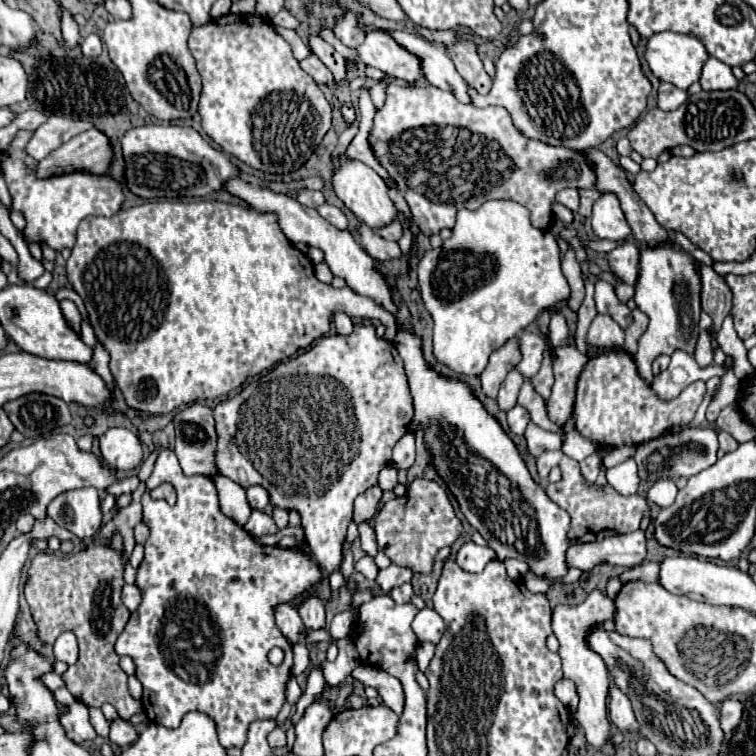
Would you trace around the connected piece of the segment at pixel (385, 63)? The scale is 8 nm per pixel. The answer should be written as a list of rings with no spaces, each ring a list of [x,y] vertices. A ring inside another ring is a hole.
[[[375,30],[365,36],[365,42],[357,46],[357,56],[363,64],[379,68],[409,84],[421,78],[421,60],[401,48],[387,32]]]

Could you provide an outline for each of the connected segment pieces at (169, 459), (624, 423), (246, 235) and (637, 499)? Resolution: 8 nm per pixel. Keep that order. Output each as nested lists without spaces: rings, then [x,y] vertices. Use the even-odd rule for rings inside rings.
[[[165,448],[161,450],[157,462],[155,462],[155,468],[151,472],[151,476],[147,478],[145,482],[145,494],[143,494],[143,522],[149,526],[149,538],[145,542],[145,556],[143,556],[143,562],[139,564],[137,568],[137,576],[135,576],[135,586],[141,590],[143,594],[143,602],[141,606],[137,608],[137,612],[131,614],[123,634],[117,638],[117,644],[115,644],[115,652],[119,656],[131,656],[135,666],[137,666],[137,678],[139,682],[143,684],[143,708],[145,708],[145,714],[157,722],[157,724],[163,724],[167,728],[177,728],[181,718],[187,714],[187,712],[205,712],[209,714],[215,724],[217,724],[217,732],[219,732],[219,742],[225,746],[225,748],[231,748],[231,746],[237,746],[241,748],[247,740],[247,730],[249,730],[249,724],[255,722],[255,720],[269,720],[269,718],[275,718],[285,702],[285,684],[291,676],[291,664],[293,664],[293,652],[291,652],[291,644],[287,642],[287,638],[281,634],[281,630],[277,628],[275,624],[275,608],[279,604],[287,604],[291,600],[295,600],[297,596],[301,596],[303,592],[315,588],[323,578],[325,574],[321,572],[321,568],[317,566],[317,562],[313,560],[313,556],[305,550],[299,550],[299,548],[281,548],[281,546],[265,546],[261,542],[257,542],[247,530],[243,530],[243,526],[235,524],[231,518],[227,518],[221,510],[219,510],[219,502],[217,502],[217,490],[215,490],[215,484],[209,476],[185,476],[181,466],[179,466],[179,460],[175,456],[173,450]],[[163,482],[169,482],[175,486],[177,490],[177,504],[175,506],[169,506],[165,502],[155,502],[149,492],[153,488],[157,488],[159,484]],[[279,646],[283,652],[285,652],[285,660],[279,664],[279,666],[273,666],[269,660],[267,660],[267,654],[271,648]]]
[[[611,350],[591,358],[577,382],[575,400],[575,426],[581,436],[597,442],[599,446],[619,448],[623,444],[643,444],[659,438],[667,428],[675,424],[687,424],[693,420],[701,400],[705,396],[705,382],[697,380],[689,384],[675,400],[663,402],[655,396],[651,386],[647,386],[633,362],[633,358],[623,350]]]
[[[123,158],[123,170],[115,170],[115,164],[112,163],[109,170],[105,173],[106,175],[111,176],[115,181],[117,181],[124,194],[126,195],[126,200],[122,206],[122,208],[115,214],[115,216],[111,216],[111,218],[105,218],[105,216],[89,216],[89,218],[85,218],[81,224],[79,224],[79,230],[77,230],[77,242],[75,242],[75,246],[73,246],[73,252],[71,252],[71,256],[69,256],[69,260],[67,260],[67,278],[69,278],[69,282],[71,282],[71,286],[73,286],[73,290],[83,298],[83,302],[85,302],[85,310],[87,310],[87,314],[89,314],[89,322],[91,322],[91,326],[93,326],[93,330],[95,330],[95,336],[97,336],[97,340],[103,344],[103,348],[109,352],[109,356],[111,356],[111,362],[109,362],[109,368],[111,368],[111,374],[113,374],[113,378],[115,378],[115,382],[117,382],[117,386],[119,386],[119,390],[123,392],[123,398],[125,398],[125,402],[127,402],[127,406],[129,408],[133,408],[133,410],[141,410],[141,412],[147,412],[147,414],[151,414],[151,416],[163,416],[163,414],[169,414],[169,412],[173,412],[175,408],[179,408],[179,406],[183,406],[183,404],[191,404],[191,402],[199,402],[199,400],[207,400],[207,398],[219,398],[219,396],[225,396],[225,394],[229,394],[231,390],[235,390],[235,388],[239,388],[247,378],[251,378],[251,376],[257,376],[257,374],[261,374],[263,370],[267,370],[267,368],[273,368],[273,366],[277,366],[279,362],[283,362],[283,360],[287,360],[287,358],[291,358],[293,354],[297,354],[299,350],[303,350],[303,348],[307,348],[307,346],[311,346],[317,338],[321,338],[321,336],[325,336],[327,332],[329,332],[329,322],[331,322],[331,316],[335,314],[335,312],[345,312],[345,314],[349,314],[349,316],[357,316],[357,318],[369,318],[369,320],[381,320],[383,324],[385,324],[385,328],[387,328],[387,332],[385,332],[385,338],[387,340],[393,340],[395,338],[395,334],[397,334],[397,330],[393,330],[393,314],[391,312],[387,312],[381,304],[377,304],[375,300],[371,300],[371,298],[365,298],[365,296],[359,296],[357,292],[353,292],[351,288],[333,288],[333,286],[327,286],[327,284],[323,284],[323,282],[319,282],[317,278],[315,278],[315,274],[313,274],[313,264],[311,264],[311,260],[305,256],[305,254],[301,254],[295,246],[291,246],[291,242],[285,238],[285,234],[279,230],[279,224],[277,224],[277,216],[275,214],[259,214],[259,212],[255,212],[253,208],[249,208],[249,206],[243,206],[243,204],[231,204],[225,203],[217,200],[208,200],[204,198],[191,198],[189,200],[181,201],[180,199],[175,200],[167,200],[166,198],[157,198],[157,199],[143,199],[135,196],[126,186],[125,180],[125,162]]]
[[[561,450],[549,452],[547,462],[551,464],[549,468],[559,466],[561,472],[563,472],[563,478],[559,482],[545,486],[545,492],[555,504],[559,504],[571,516],[571,530],[567,534],[569,544],[581,544],[581,542],[587,542],[587,540],[599,540],[603,536],[627,534],[627,532],[635,532],[639,528],[641,516],[649,510],[645,498],[641,498],[639,494],[621,496],[609,484],[605,488],[597,488],[595,484],[587,484],[581,470],[579,470],[579,462],[571,460]],[[585,518],[599,518],[599,520],[585,520]]]

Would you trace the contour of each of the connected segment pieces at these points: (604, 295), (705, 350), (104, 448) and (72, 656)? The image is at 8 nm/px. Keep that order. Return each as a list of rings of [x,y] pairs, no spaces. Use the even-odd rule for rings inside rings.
[[[603,280],[595,282],[595,304],[597,304],[597,312],[599,314],[609,314],[619,324],[627,326],[627,318],[629,318],[631,312],[629,312],[629,308],[621,306],[621,302],[617,300],[617,296],[611,290],[609,282],[603,282]]]
[[[705,332],[699,334],[699,340],[697,340],[697,346],[695,346],[693,358],[695,358],[695,362],[697,362],[701,368],[713,364],[713,348],[711,348],[711,338],[709,338],[709,334],[705,334]]]
[[[111,428],[101,438],[101,454],[105,464],[117,472],[133,470],[141,464],[143,450],[139,438],[125,428]]]
[[[63,632],[53,644],[53,652],[55,652],[55,660],[75,664],[77,662],[77,652],[79,652],[75,634],[73,632]]]

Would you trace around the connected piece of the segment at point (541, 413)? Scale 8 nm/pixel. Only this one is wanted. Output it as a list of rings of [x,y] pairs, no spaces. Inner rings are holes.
[[[525,380],[521,392],[519,392],[519,398],[517,398],[517,404],[523,406],[531,420],[535,424],[539,424],[541,428],[549,430],[549,432],[559,432],[561,434],[561,440],[565,440],[565,432],[563,428],[559,428],[557,424],[551,424],[551,420],[547,420],[547,412],[545,412],[545,404],[543,404],[543,398],[533,390],[533,386],[529,384],[529,380]]]

